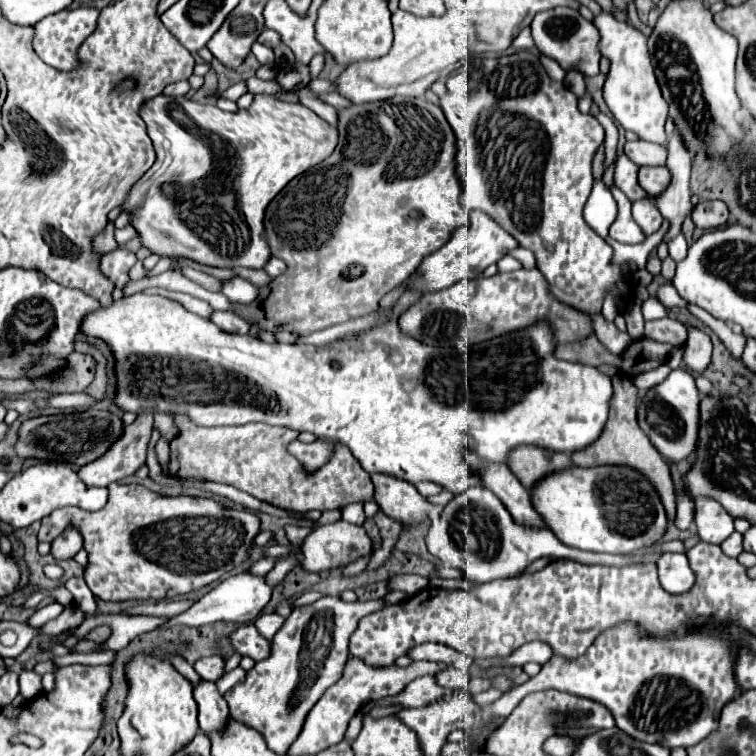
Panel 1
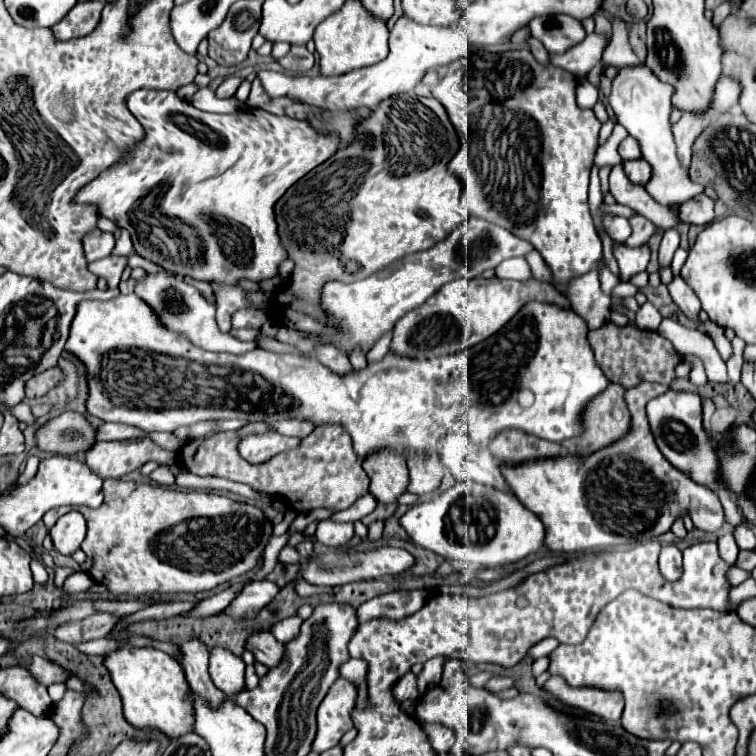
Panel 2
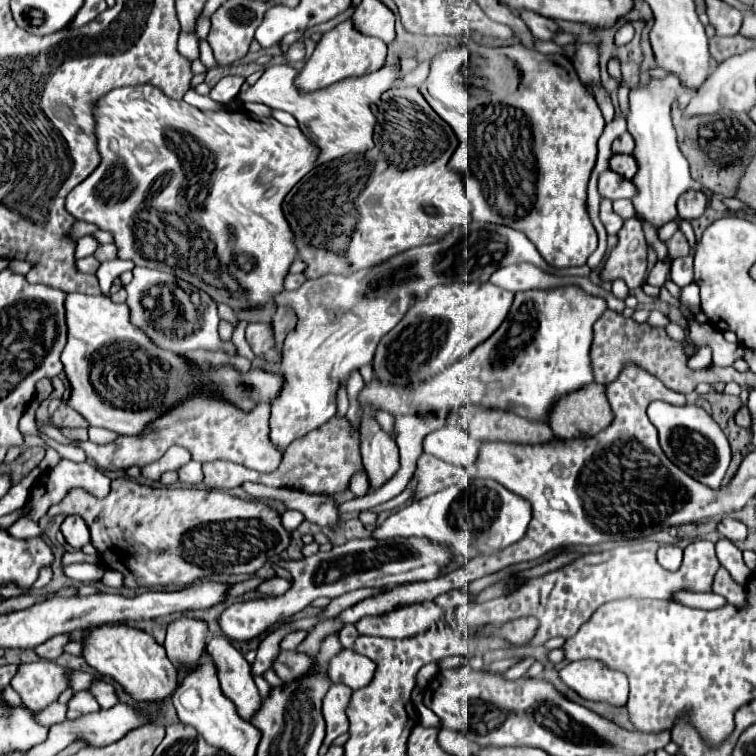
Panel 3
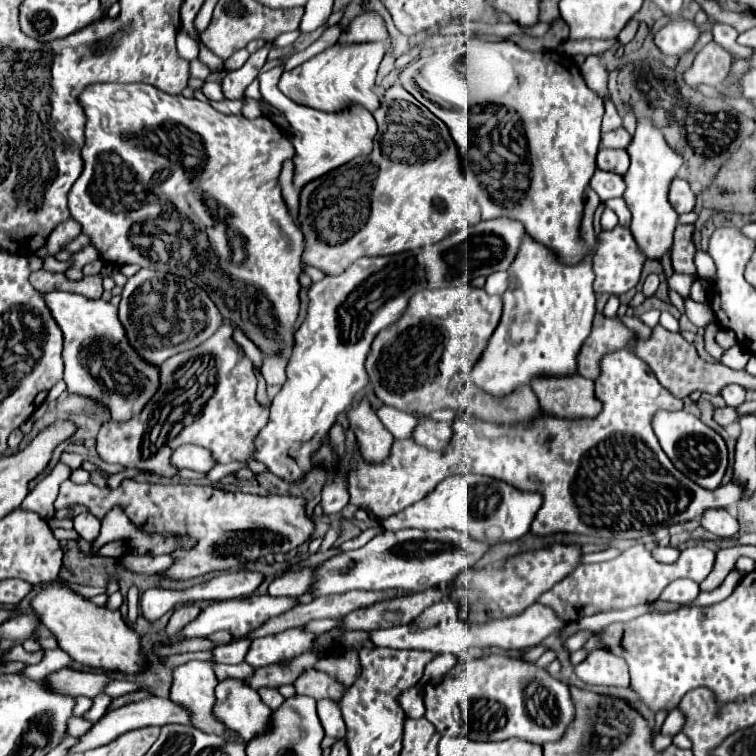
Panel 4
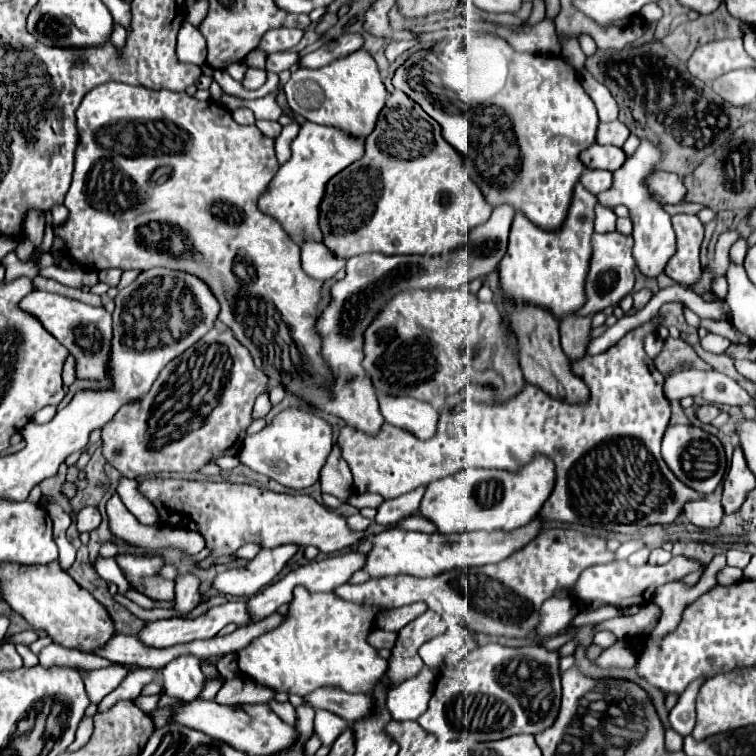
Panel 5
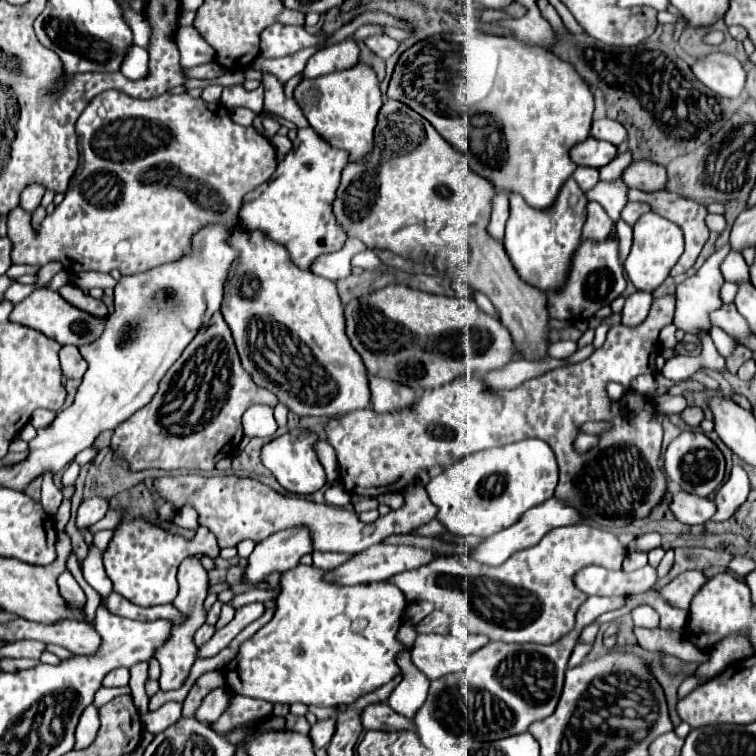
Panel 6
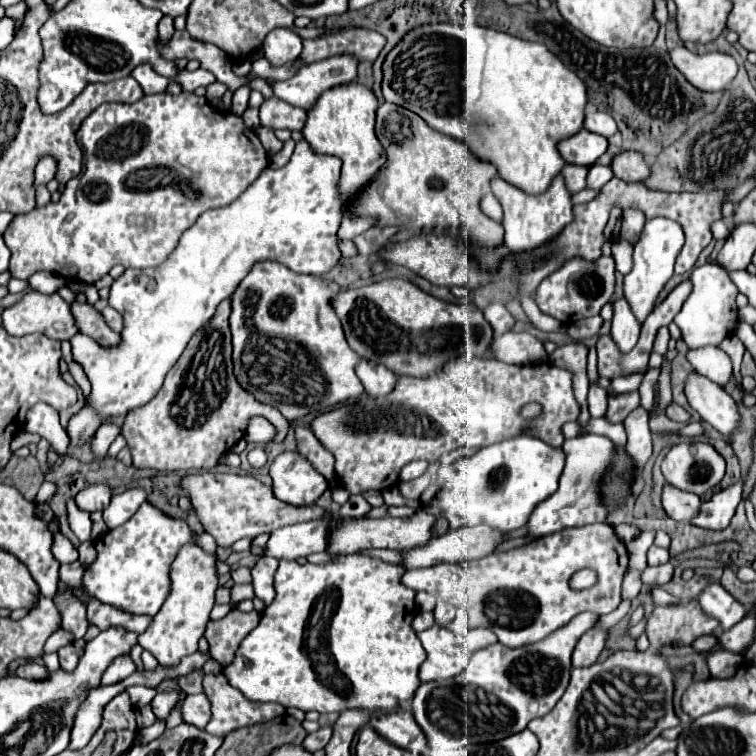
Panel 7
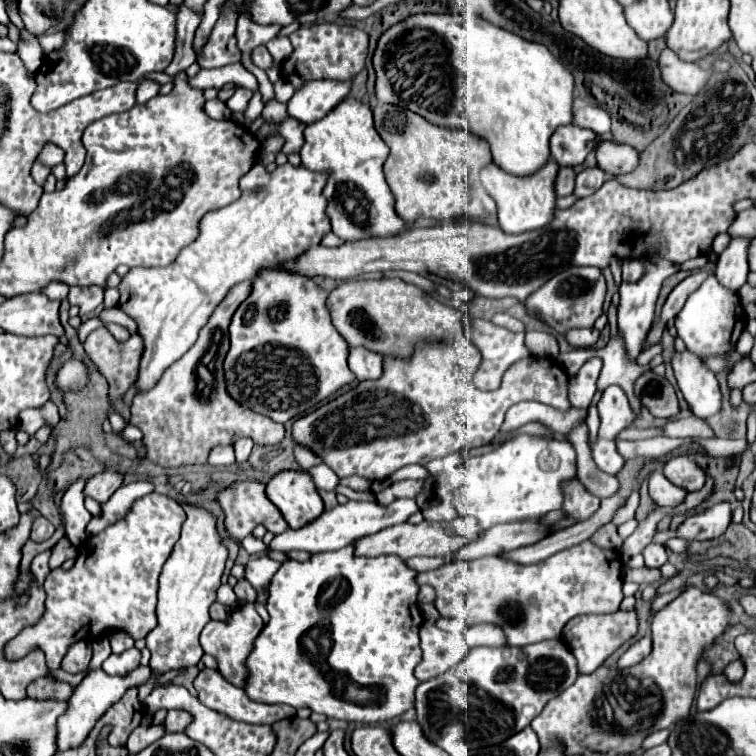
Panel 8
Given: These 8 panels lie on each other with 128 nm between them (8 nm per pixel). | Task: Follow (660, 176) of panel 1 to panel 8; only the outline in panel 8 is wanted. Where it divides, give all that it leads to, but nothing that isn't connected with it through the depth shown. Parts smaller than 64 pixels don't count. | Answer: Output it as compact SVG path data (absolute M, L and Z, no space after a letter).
M576 124L560 126L550 138L550 156L560 166L578 166L594 150L596 134Z

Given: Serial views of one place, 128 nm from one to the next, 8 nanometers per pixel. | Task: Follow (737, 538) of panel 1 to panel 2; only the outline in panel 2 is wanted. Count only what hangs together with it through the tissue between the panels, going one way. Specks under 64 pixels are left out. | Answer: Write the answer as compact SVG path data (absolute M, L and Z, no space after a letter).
M724 532L720 538L718 538L718 550L720 550L720 558L726 560L726 562L734 566L736 563L736 558L740 552L734 536L730 532Z

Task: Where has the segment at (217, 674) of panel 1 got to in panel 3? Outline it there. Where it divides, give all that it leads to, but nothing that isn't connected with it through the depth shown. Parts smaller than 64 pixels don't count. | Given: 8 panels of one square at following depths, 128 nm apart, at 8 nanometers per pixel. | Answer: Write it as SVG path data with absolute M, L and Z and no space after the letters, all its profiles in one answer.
M212 636L206 642L206 648L208 658L218 666L218 674L222 674L222 692L234 702L238 716L250 722L262 704L250 674L250 664L226 636Z

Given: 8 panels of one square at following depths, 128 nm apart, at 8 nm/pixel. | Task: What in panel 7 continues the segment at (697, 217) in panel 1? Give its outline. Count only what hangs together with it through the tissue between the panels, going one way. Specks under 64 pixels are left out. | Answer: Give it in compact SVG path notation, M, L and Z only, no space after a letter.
M632 150L616 154L610 162L610 168L614 176L618 176L624 182L642 182L650 174L650 168L644 162L644 156Z

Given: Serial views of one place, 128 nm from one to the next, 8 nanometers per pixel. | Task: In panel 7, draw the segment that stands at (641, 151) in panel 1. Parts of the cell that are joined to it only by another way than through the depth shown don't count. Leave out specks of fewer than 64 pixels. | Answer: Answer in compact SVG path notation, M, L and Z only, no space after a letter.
M592 112L592 114L586 114L584 128L590 130L590 132L596 132L600 136L606 136L606 138L612 136L618 130L614 118L608 112Z

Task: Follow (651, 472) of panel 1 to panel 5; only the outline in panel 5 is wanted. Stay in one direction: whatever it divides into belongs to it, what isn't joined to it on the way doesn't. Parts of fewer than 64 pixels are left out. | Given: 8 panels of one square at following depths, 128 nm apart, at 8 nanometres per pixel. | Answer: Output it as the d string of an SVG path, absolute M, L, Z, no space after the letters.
M518 306L518 310L510 312L510 326L514 326L514 334L518 334L520 368L524 380L540 386L554 398L562 398L566 402L586 402L588 388L570 372L570 360L560 348L558 324L560 322L552 314L546 314L546 310L538 310L538 306Z

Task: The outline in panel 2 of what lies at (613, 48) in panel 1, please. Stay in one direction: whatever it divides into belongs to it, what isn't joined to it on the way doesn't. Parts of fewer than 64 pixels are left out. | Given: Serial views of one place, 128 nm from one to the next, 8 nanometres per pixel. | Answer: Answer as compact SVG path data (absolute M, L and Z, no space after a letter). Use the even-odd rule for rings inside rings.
M590 34L578 46L572 46L570 50L566 50L566 54L550 54L550 62L554 66L560 66L572 72L576 78L582 78L596 62L600 62L604 46L606 46L604 36ZM648 66L636 68L620 68L618 76L612 82L612 94L608 98L616 120L634 136L642 150L642 160L646 160L654 168L654 178L646 182L646 190L652 194L656 202L662 206L682 204L688 198L694 198L704 192L704 186L698 186L690 180L688 172L682 170L682 162L678 162L678 152L674 146L672 126L670 126L670 112L672 112L672 94L674 88L670 84L660 82Z

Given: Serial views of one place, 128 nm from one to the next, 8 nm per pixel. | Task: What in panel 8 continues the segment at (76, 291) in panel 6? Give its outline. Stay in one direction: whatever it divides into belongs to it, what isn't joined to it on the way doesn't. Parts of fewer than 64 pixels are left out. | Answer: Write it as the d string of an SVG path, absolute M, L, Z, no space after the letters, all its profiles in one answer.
M98 328L94 332L88 334L86 342L84 342L84 350L88 354L88 358L98 366L98 370L106 376L108 384L110 384L110 392L108 392L108 400L114 412L118 412L124 422L130 422L130 408L122 402L124 394L134 386L134 378L138 378L138 362L142 356L142 338L138 338L138 334L134 334L134 338L130 338L130 342L116 342L114 336L106 330L106 328Z

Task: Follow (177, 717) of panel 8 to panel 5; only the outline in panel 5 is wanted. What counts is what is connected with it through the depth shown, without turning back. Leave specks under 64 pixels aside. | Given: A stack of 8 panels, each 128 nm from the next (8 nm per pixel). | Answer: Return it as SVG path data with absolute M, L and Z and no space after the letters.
M238 676L224 682L224 686L214 696L214 702L220 702L226 706L244 706L244 704L256 704L256 702L268 704L272 698L274 698L272 690L258 686L258 682L254 682L252 678Z

